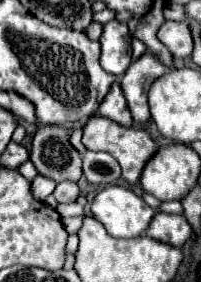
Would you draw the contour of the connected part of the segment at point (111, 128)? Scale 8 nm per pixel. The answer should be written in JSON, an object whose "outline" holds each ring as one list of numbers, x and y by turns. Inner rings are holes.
{"outline":[[93,115,85,125,83,125,83,145,91,151,107,151,111,153,121,169,123,169,123,179,129,183,137,183,141,169,145,167,149,155,153,155,157,151,157,145,153,143,153,139,149,137,149,133,141,131,141,129,133,129,133,127,121,127,101,115]]}

